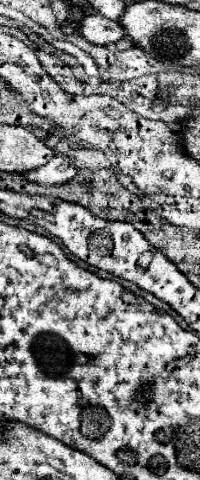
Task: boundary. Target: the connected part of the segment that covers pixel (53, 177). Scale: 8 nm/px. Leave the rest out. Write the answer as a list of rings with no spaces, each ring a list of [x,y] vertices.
[[[54,156],[48,164],[28,170],[22,174],[28,182],[36,182],[40,186],[60,186],[76,176],[76,166],[68,156]]]

